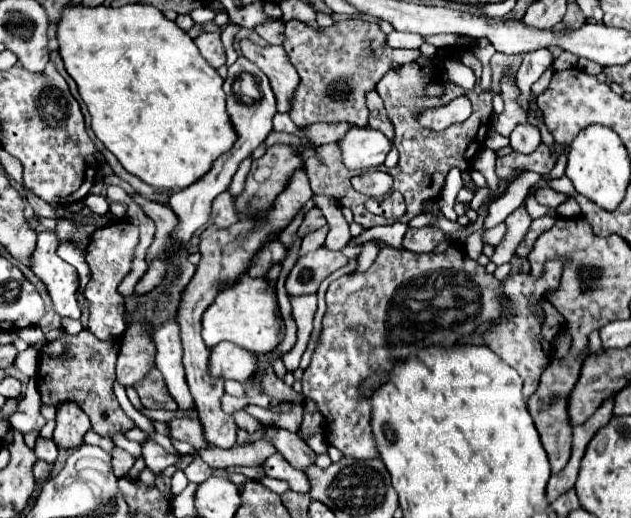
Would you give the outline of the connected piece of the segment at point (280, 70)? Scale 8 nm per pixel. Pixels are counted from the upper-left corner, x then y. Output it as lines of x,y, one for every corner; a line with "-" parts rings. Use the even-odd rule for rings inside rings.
248,39
240,41
240,47
242,47
244,57
256,63
262,69
262,73
270,79
272,91
278,101
278,113
288,113
294,91
298,89
300,77
296,69
288,63
284,47
272,47
272,45
258,47

